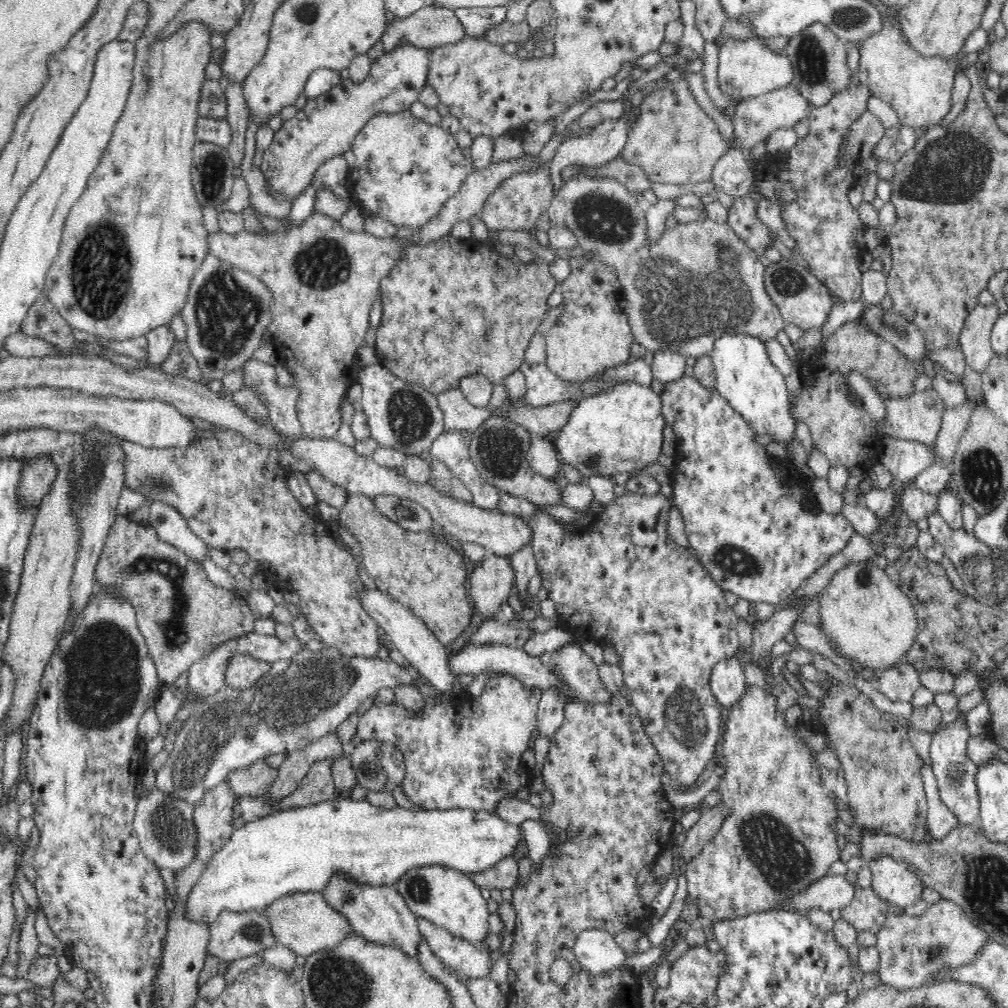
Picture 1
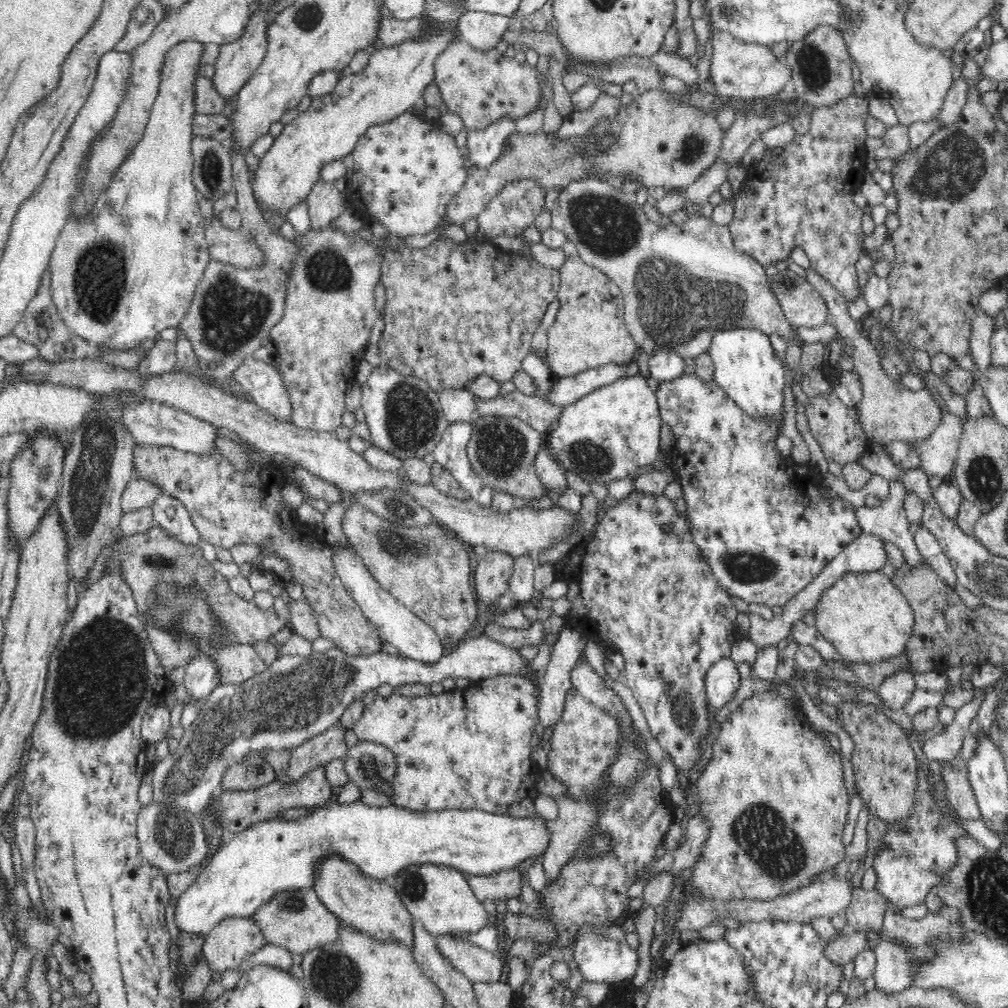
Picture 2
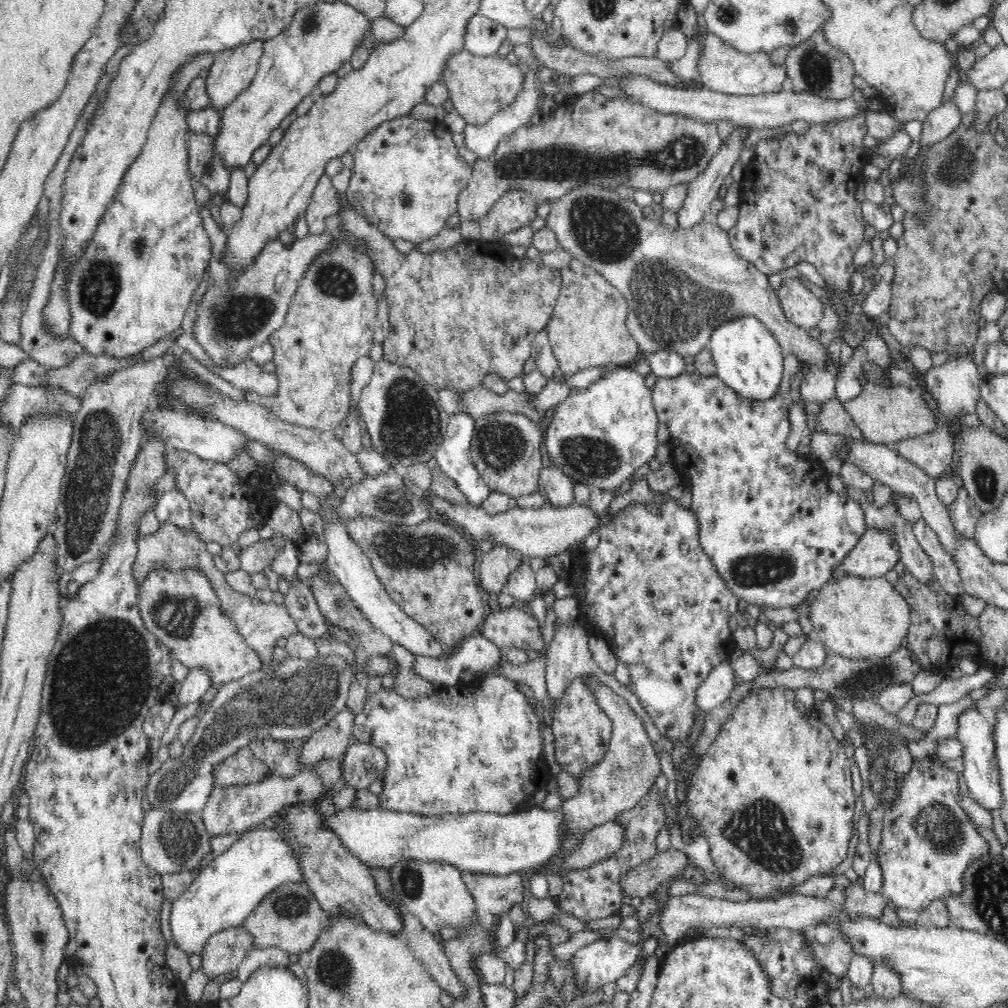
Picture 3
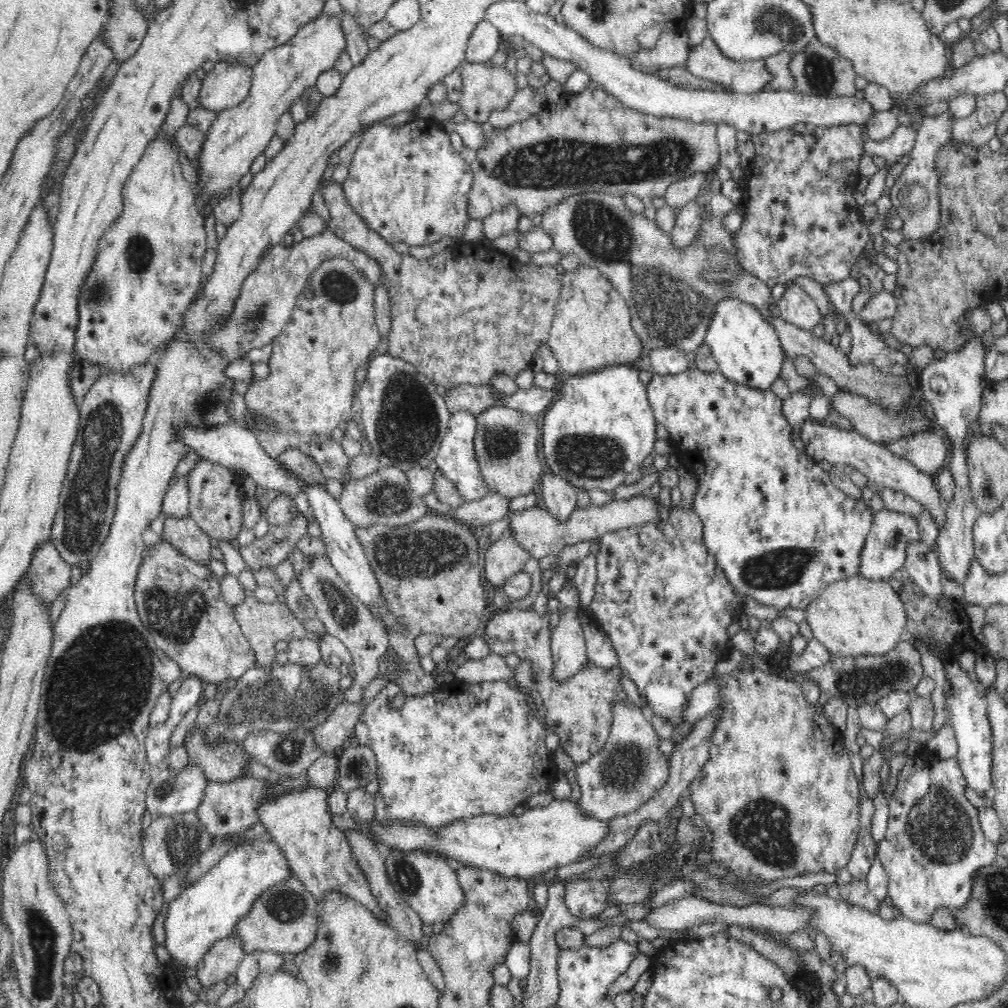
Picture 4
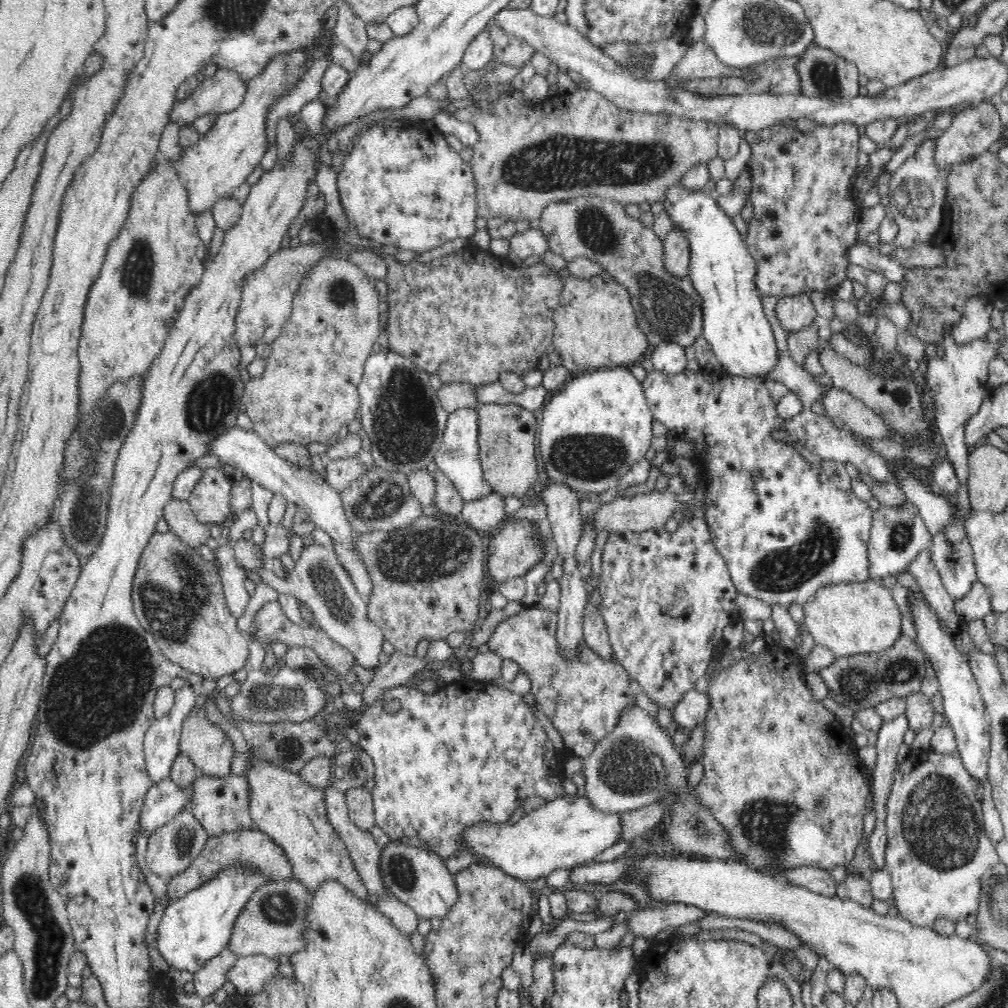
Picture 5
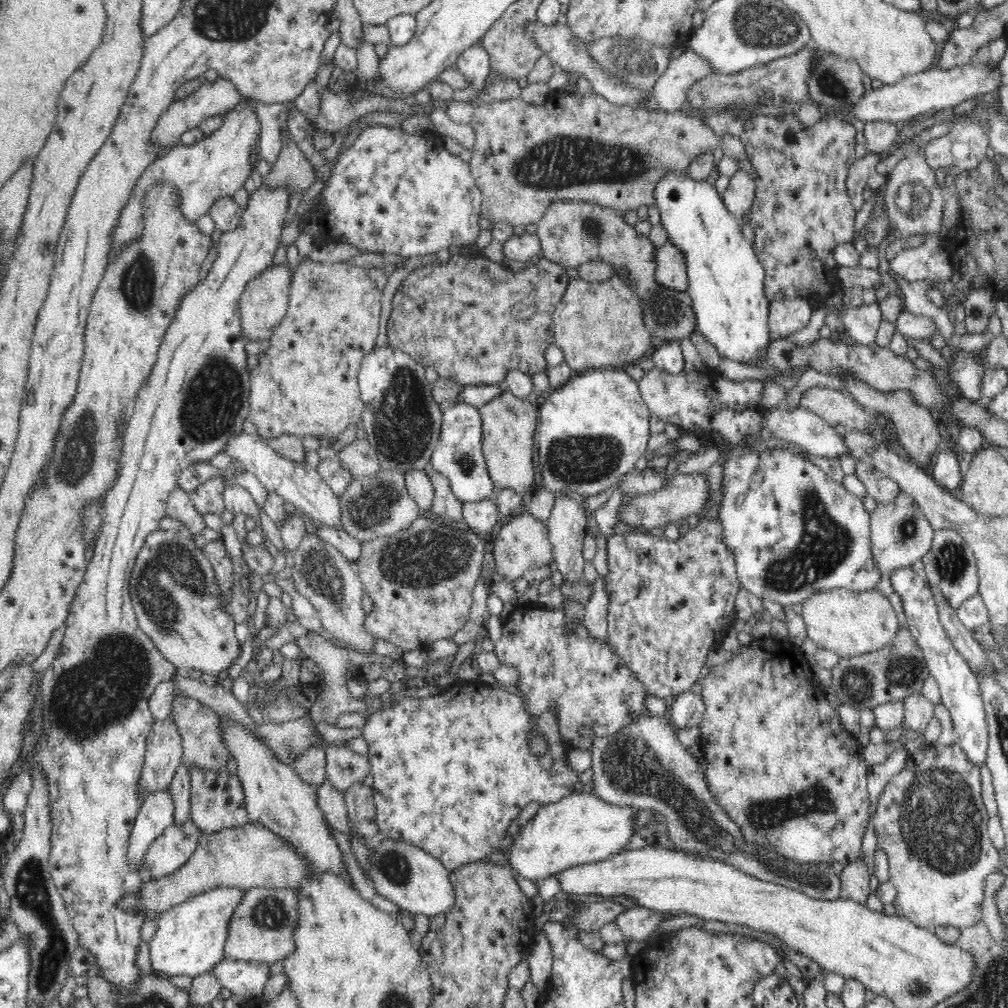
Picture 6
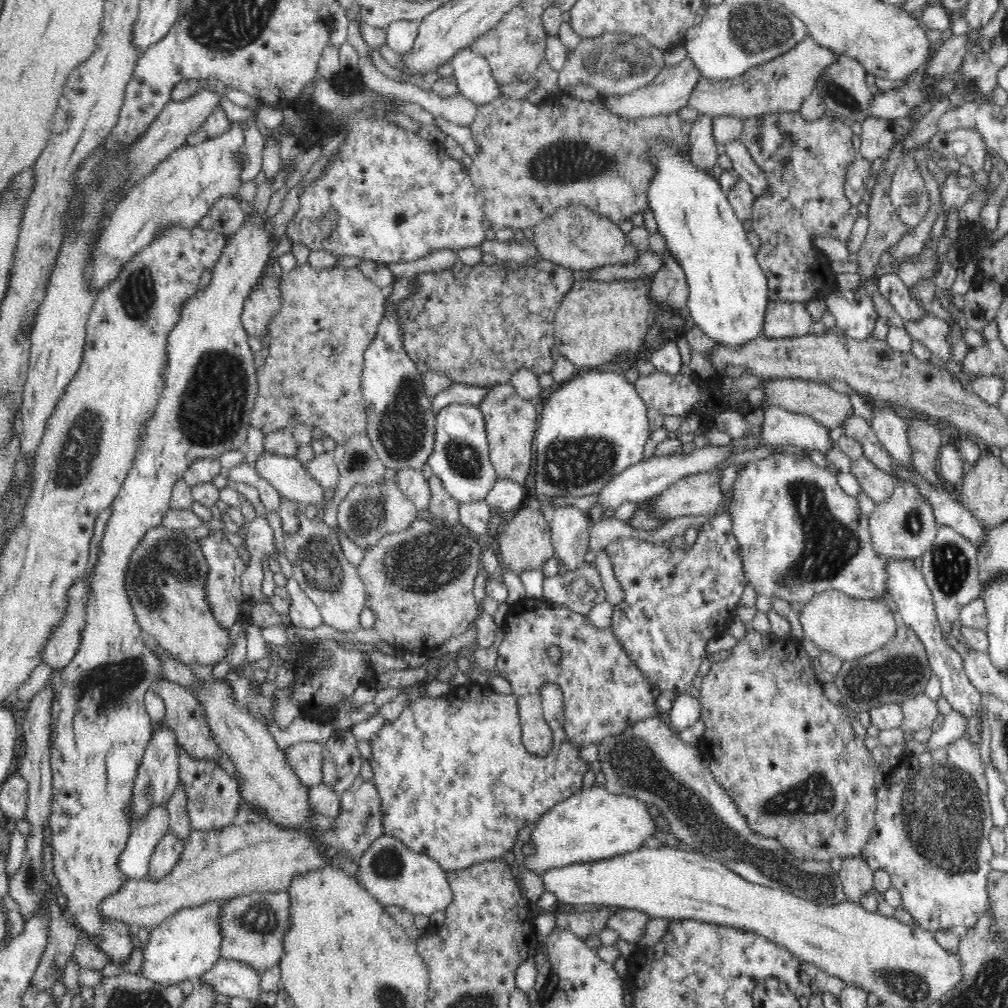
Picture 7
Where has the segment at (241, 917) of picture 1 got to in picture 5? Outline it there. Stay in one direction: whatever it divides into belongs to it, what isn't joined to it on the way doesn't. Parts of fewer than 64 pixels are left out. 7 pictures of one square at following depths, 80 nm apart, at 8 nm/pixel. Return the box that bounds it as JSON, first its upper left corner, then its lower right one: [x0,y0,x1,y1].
[193,946,237,1000]

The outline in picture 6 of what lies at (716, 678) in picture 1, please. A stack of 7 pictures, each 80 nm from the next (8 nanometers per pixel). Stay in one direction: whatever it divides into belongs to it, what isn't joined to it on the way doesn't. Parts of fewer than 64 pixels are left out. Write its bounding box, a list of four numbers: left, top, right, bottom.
[667,691,705,730]

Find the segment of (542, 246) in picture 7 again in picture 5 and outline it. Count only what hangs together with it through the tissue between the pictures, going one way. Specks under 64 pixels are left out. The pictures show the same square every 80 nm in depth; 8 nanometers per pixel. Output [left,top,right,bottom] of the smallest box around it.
[539,197,703,348]

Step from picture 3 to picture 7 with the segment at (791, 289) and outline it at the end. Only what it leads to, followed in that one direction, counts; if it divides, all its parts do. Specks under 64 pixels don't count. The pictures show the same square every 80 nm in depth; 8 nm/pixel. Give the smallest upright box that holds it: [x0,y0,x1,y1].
[762,300,812,338]

